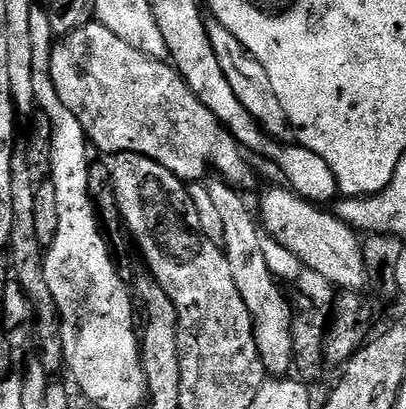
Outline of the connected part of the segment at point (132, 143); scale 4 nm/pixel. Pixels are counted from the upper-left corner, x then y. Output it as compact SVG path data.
M91 23L74 33L65 34L52 51L50 74L64 107L68 107L68 111L80 119L80 127L84 127L87 142L95 150L103 149L109 155L139 153L158 161L187 183L201 182L209 169L215 169L218 172L215 174L221 180L239 191L253 187L254 169L246 162L247 154L242 146L218 122L216 115L212 115L212 111L200 103L173 64L144 55L101 23Z

